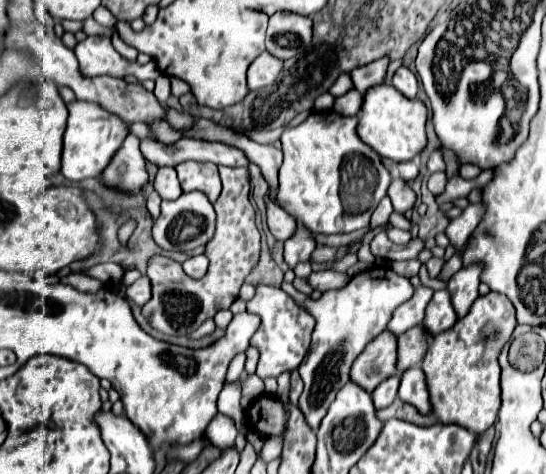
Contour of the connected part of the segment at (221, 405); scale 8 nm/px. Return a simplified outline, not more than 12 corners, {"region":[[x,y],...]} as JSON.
{"region":[[226,383],[217,400],[218,412],[242,428],[241,385]]}

